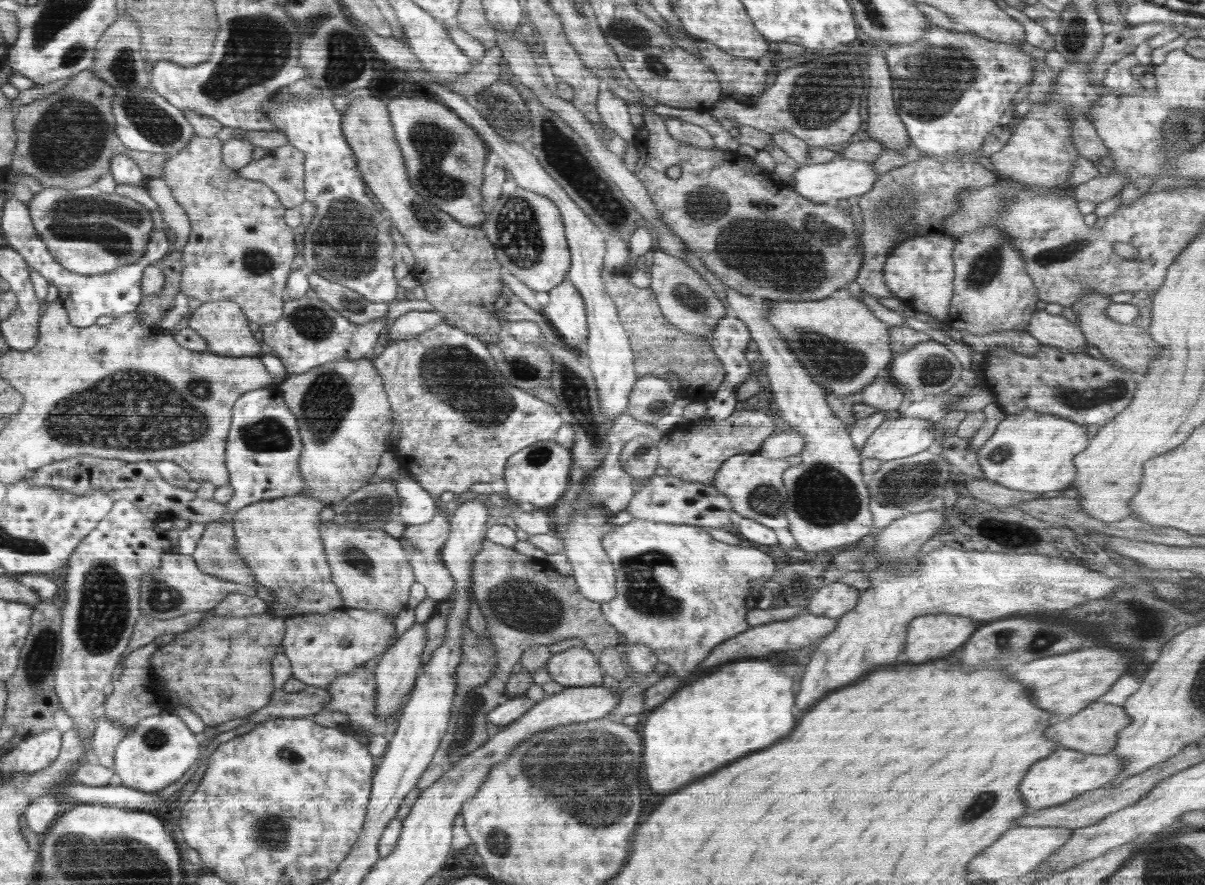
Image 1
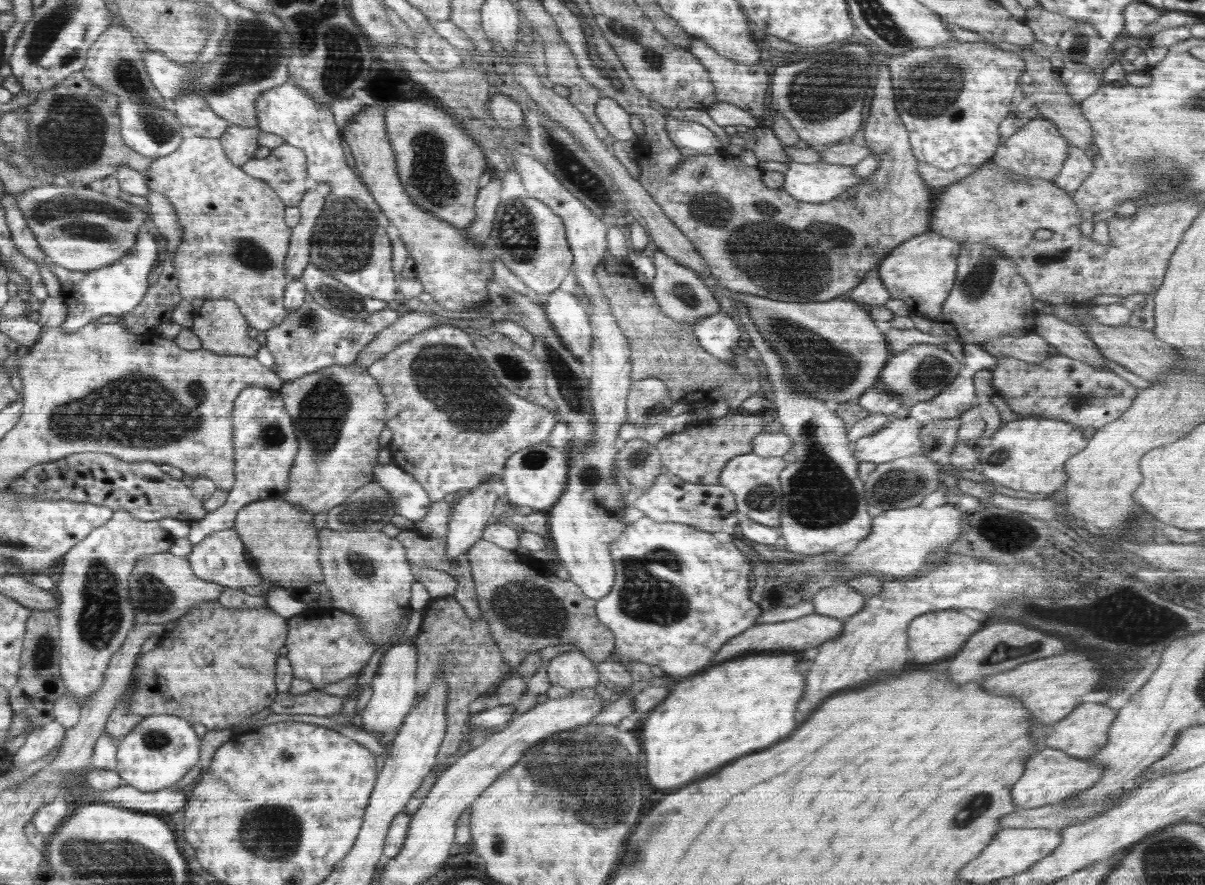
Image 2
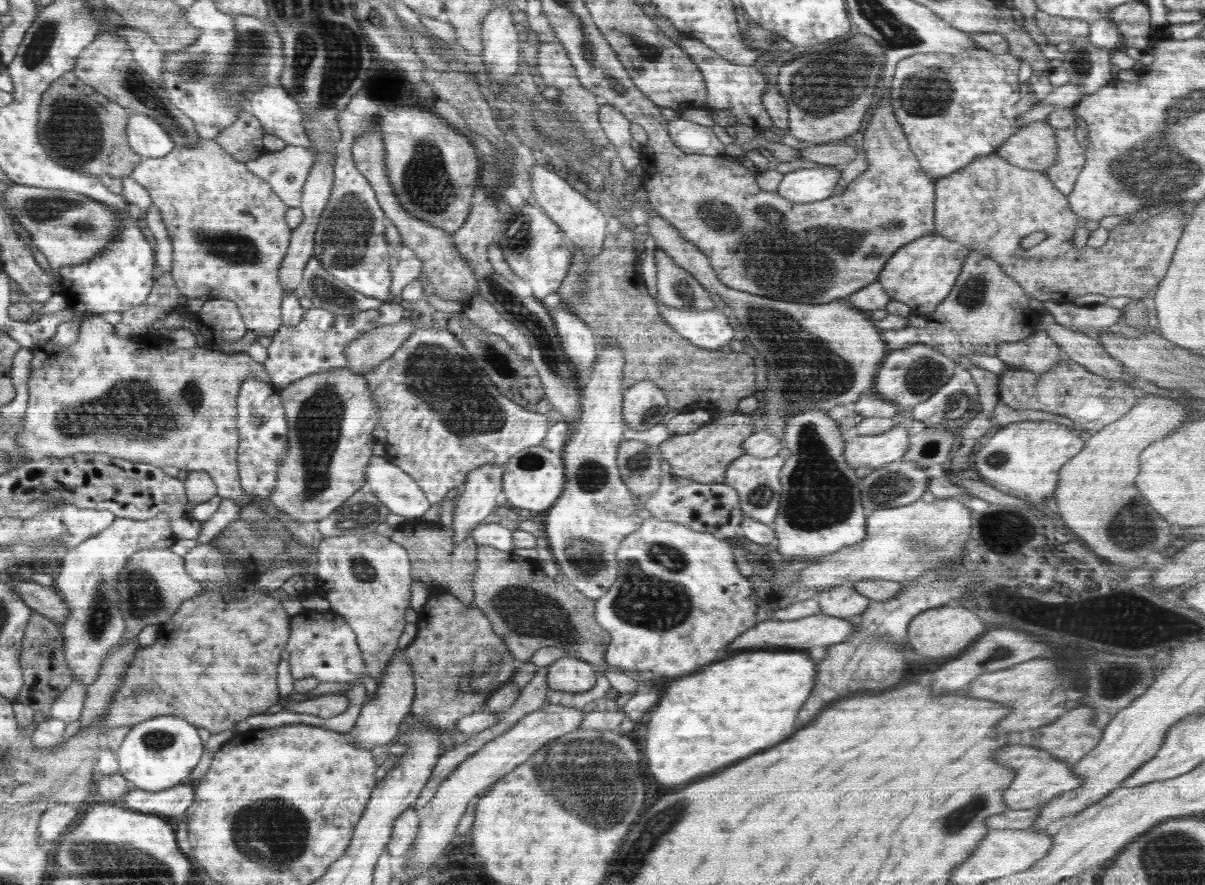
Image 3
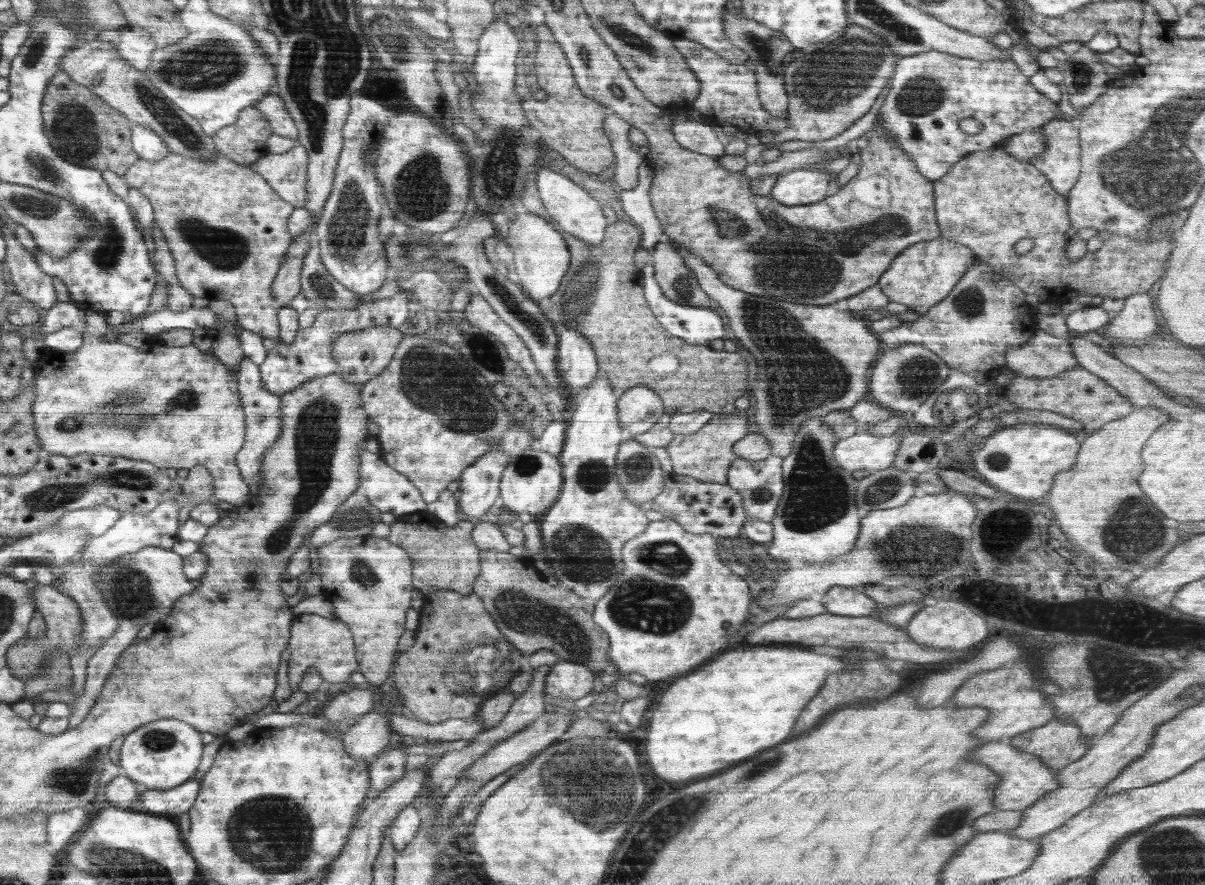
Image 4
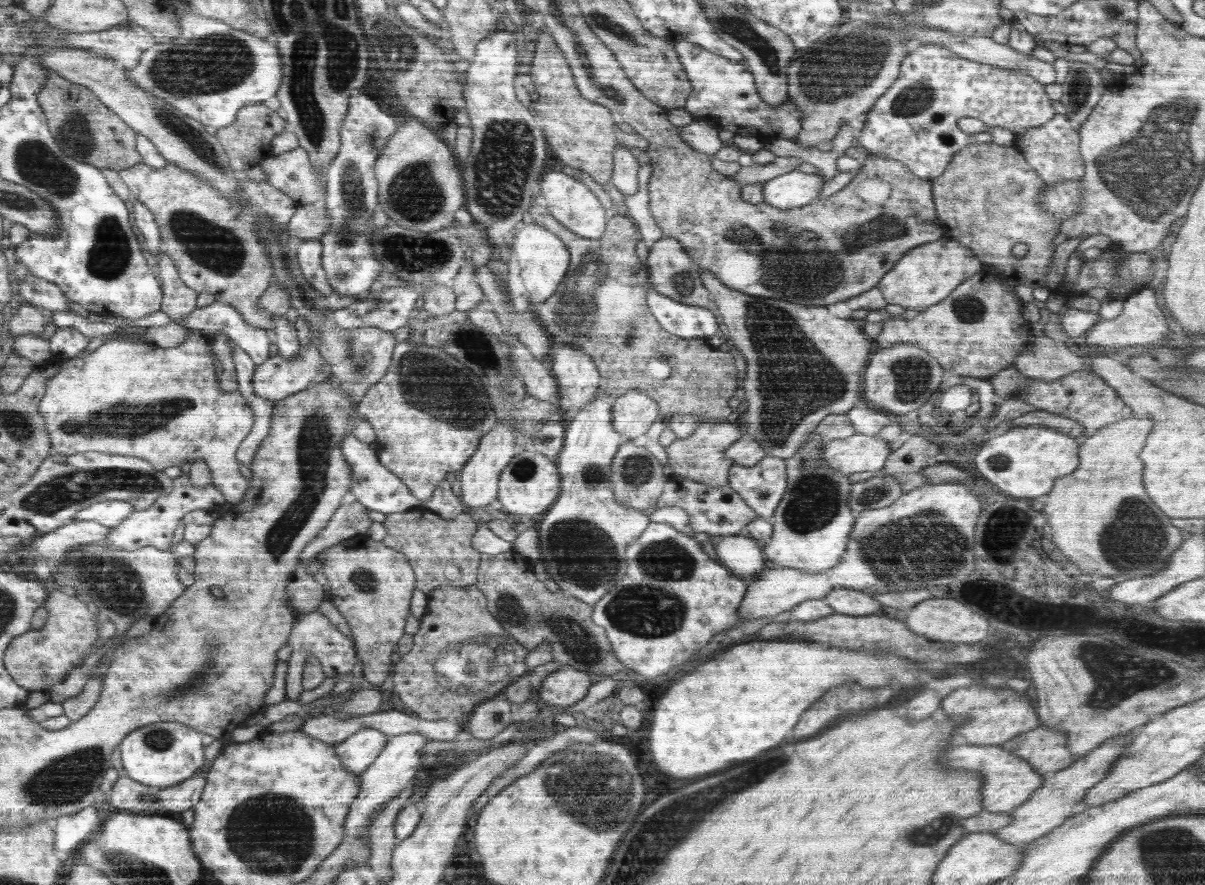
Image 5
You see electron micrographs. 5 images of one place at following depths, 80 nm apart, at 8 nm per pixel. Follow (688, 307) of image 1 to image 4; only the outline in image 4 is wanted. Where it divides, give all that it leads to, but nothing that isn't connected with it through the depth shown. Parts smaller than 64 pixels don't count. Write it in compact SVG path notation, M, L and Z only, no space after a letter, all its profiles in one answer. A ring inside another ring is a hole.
M668 241L656 244L650 257L654 278L666 298L679 305L709 306L710 297L700 288L695 274L685 265L674 243Z

